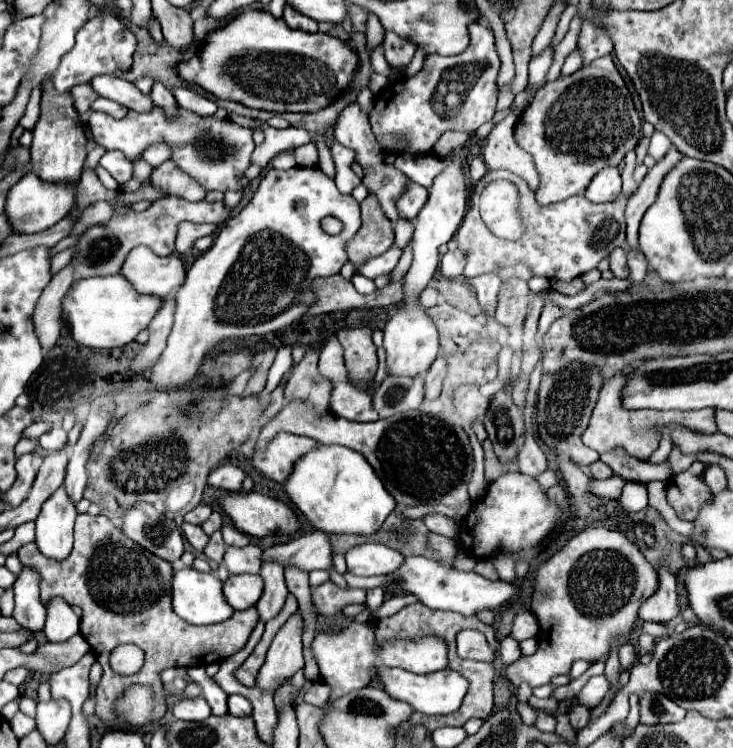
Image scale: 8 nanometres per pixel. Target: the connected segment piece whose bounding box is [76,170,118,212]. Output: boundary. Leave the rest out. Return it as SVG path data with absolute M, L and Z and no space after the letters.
M84 170L78 182L78 196L76 196L78 212L96 200L116 200L116 194L118 192L112 192L100 184L94 170Z

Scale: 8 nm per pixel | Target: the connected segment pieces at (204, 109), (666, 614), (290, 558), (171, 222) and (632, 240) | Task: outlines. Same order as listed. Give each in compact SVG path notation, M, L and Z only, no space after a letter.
M174 88L174 96L178 100L178 106L192 112L192 114L198 114L198 116L212 116L216 112L216 102L188 90L188 88Z
M660 568L660 586L644 606L640 606L640 618L644 622L658 622L658 624L670 624L680 616L680 592L678 584L672 572L668 568Z
M310 532L310 534L304 534L296 540L290 540L286 544L278 544L278 546L272 546L268 550L264 550L262 554L262 560L264 558L278 558L280 564L290 564L290 566L296 566L304 572L310 572L310 570L328 570L330 572L330 578L332 582L336 582L338 586L346 586L346 580L342 574L338 574L332 566L332 546L330 546L330 538L326 532Z
M166 196L162 200L156 200L144 212L126 212L126 214L122 214L122 204L116 202L116 212L108 220L108 224L88 228L86 234L78 240L74 256L72 256L74 266L76 266L76 280L90 278L90 276L118 274L126 254L132 248L142 246L142 244L148 246L150 250L154 250L158 256L174 254L174 240L176 240L180 222L194 222L194 224L214 222L214 224L222 224L228 218L230 218L230 208L224 202L206 202L206 200L188 202L188 200L180 198L180 196Z
M676 148L668 150L668 154L660 162L656 162L654 168L648 170L646 178L642 180L638 190L632 194L632 198L628 200L628 206L626 206L626 222L628 222L626 234L628 234L628 238L626 238L626 242L632 250L638 250L638 226L640 226L644 212L656 202L662 180L682 158L684 158L684 154L680 154Z

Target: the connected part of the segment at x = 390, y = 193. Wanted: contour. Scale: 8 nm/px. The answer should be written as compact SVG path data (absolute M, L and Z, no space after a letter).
M358 102L348 104L348 106L338 114L338 118L336 118L336 122L334 122L334 136L336 136L336 140L338 140L340 144L344 144L344 146L348 146L348 148L352 148L352 150L356 152L356 160L364 166L364 174L366 174L362 182L366 184L366 188L368 188L372 194L376 194L376 198L378 198L384 214L386 214L392 222L396 222L398 216L400 216L398 210L396 210L396 200L404 194L404 190L406 190L406 186L408 186L408 178L406 178L404 174L400 174L400 170L396 170L394 166L384 164L384 158L382 158L382 154L380 154L380 146L376 146L376 138L374 138L374 134L372 134L372 130L370 130L368 116L362 112L362 108L360 108Z

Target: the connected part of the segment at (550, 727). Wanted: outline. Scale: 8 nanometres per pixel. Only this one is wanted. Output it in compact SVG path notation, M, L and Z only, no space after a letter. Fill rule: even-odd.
M538 714L536 728L538 728L538 730L542 730L542 732L554 732L554 730L556 730L556 720L554 720L554 716Z

